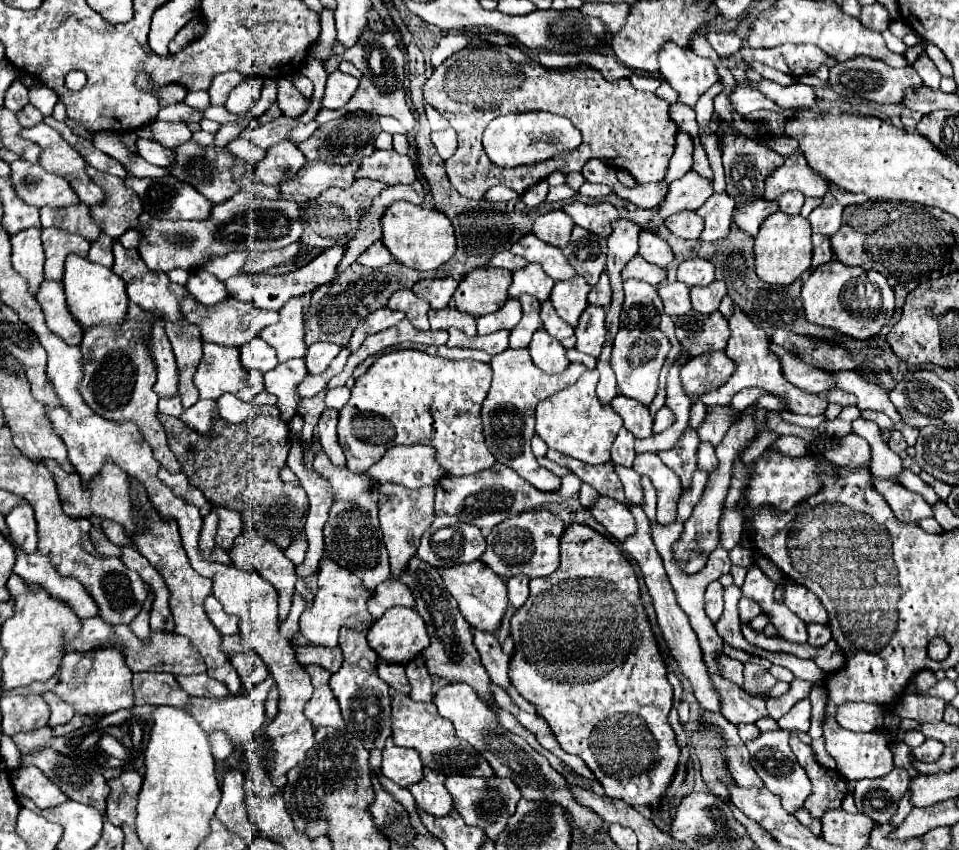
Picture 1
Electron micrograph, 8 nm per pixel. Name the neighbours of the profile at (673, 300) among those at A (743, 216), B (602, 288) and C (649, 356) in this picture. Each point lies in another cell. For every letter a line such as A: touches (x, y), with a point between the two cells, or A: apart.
A: apart
B: apart
C: apart

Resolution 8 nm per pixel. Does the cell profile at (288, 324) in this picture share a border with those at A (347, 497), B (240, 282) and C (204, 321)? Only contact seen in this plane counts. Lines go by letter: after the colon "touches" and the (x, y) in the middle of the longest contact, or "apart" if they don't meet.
A: apart
B: touches (288, 300)
C: touches (271, 324)

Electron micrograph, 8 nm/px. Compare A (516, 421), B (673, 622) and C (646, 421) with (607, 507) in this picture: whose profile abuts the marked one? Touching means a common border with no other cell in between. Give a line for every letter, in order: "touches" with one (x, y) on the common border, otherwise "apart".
A: apart
B: touches (635, 524)
C: apart

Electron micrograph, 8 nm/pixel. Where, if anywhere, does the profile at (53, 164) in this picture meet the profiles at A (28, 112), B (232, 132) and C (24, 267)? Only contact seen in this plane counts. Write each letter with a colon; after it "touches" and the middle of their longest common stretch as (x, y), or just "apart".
A: touches (33, 125)
B: apart
C: apart

